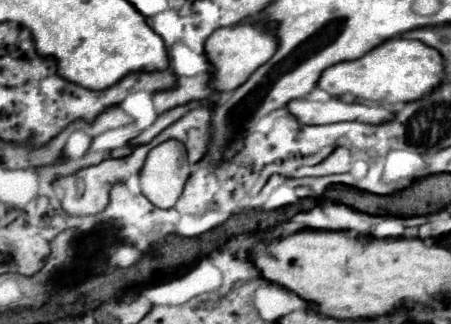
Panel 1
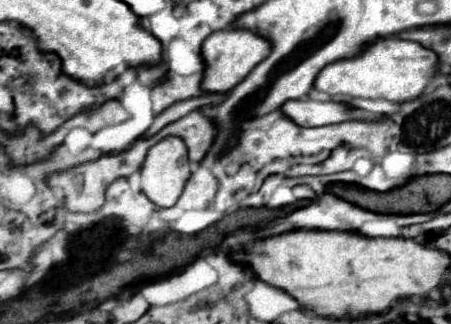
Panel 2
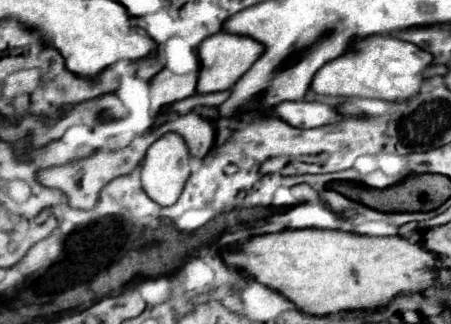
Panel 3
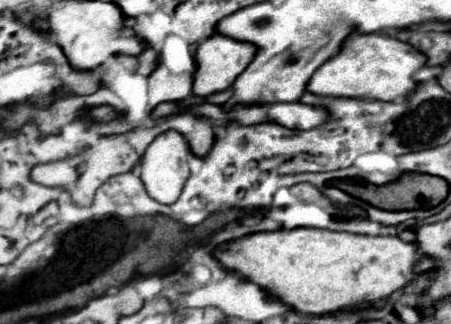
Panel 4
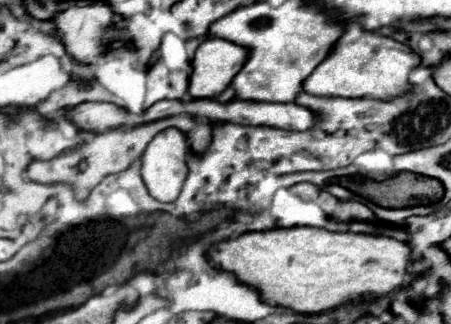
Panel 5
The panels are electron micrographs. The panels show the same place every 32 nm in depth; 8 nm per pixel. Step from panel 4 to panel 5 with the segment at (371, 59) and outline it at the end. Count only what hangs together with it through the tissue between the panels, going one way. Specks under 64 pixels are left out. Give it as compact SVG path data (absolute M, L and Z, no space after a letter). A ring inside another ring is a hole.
M348 20L342 24L342 36L336 40L328 56L314 68L302 84L302 90L312 96L328 98L380 98L390 100L408 88L408 74L420 64L420 58L404 44L364 30Z

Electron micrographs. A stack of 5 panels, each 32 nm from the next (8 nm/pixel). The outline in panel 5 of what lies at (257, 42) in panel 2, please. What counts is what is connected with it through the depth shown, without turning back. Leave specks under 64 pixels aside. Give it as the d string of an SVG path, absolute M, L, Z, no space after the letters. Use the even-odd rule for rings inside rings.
M204 40L192 58L188 94L192 98L216 98L230 86L246 56L246 48L230 44L228 40Z

